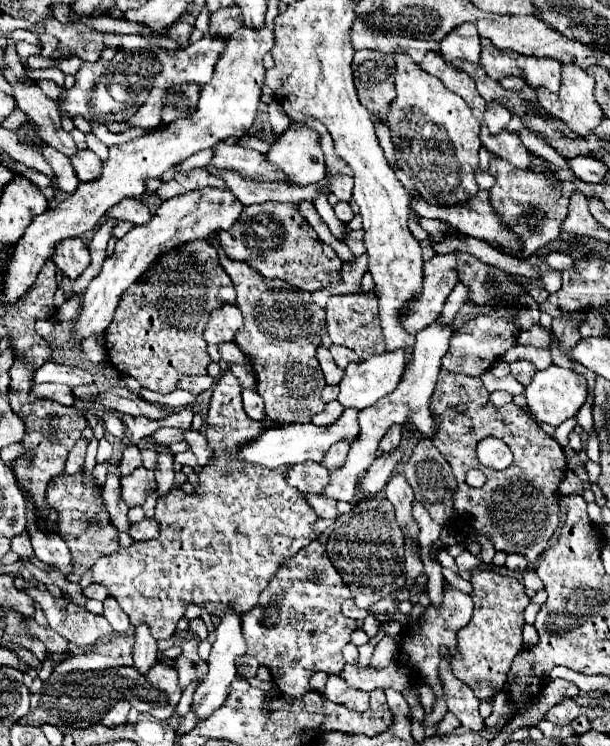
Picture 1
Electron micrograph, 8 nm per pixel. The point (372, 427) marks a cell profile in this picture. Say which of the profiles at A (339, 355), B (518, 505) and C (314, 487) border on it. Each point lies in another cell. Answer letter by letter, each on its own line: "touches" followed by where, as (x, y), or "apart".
A: apart
B: touches (429, 404)
C: touches (328, 483)

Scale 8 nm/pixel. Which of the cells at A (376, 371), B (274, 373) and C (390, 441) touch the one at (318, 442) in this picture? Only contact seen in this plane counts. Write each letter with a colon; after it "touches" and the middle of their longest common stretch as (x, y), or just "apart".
A: touches (352, 409)
B: touches (292, 423)
C: apart

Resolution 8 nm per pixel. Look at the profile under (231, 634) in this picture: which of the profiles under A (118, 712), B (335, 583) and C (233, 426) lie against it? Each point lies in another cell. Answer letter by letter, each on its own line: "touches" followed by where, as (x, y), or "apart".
A: apart
B: touches (242, 634)
C: touches (232, 610)

